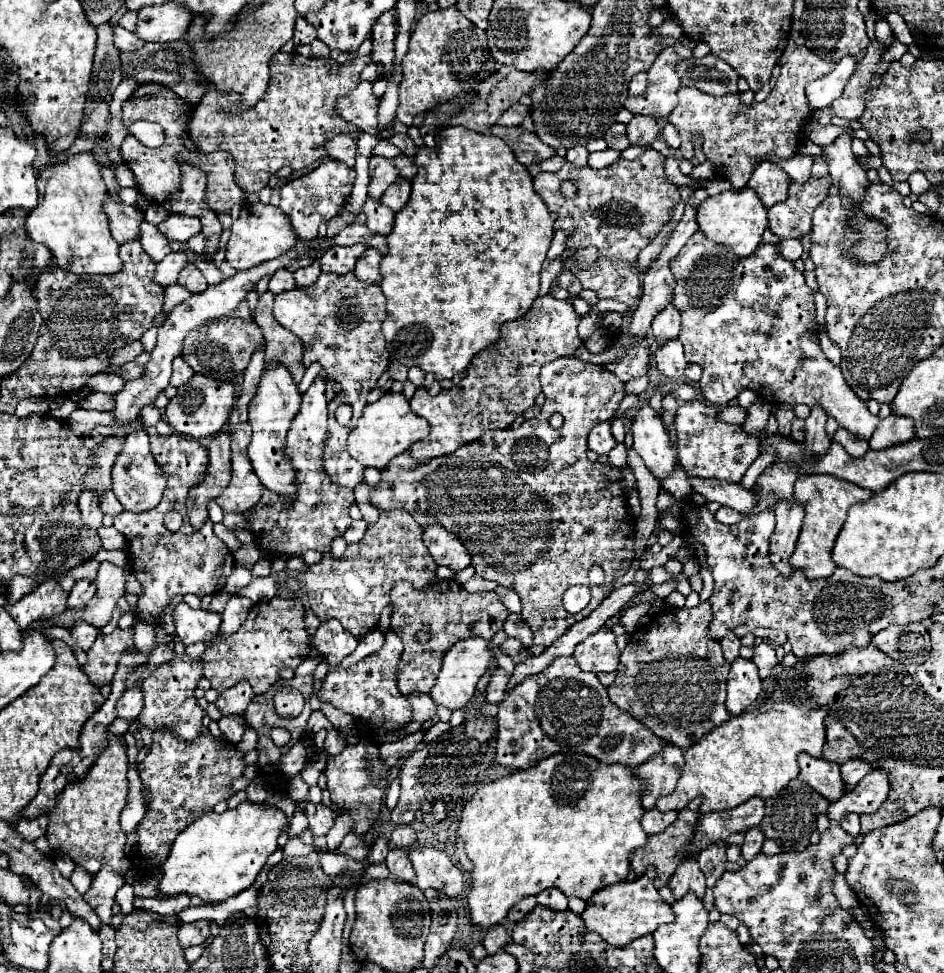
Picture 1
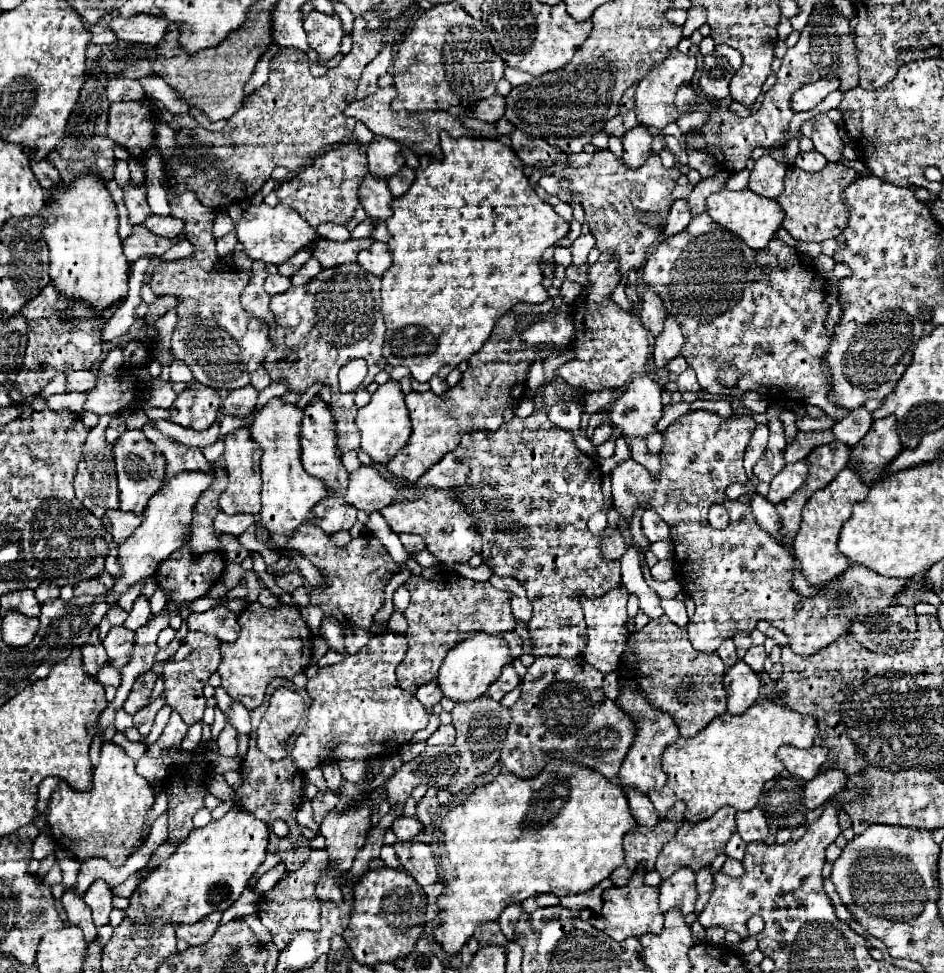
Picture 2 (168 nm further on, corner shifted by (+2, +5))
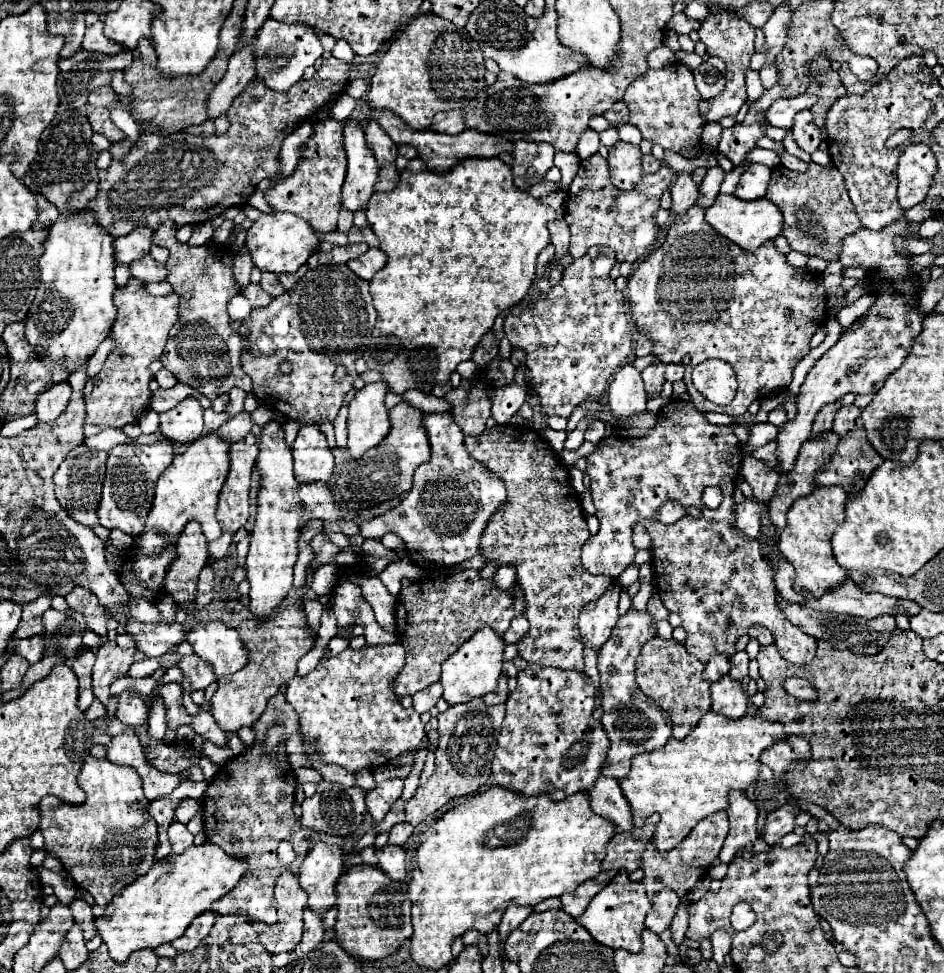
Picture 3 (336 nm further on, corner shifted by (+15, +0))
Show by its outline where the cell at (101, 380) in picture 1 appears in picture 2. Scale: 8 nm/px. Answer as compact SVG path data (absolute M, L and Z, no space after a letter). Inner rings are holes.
M75 371L67 375L67 391L85 393L97 385L97 373L93 371Z

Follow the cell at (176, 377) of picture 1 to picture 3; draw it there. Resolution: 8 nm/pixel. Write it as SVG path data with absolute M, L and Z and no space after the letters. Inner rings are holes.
M162 368L160 372L156 372L156 382L160 384L160 388L172 388L172 386L178 384L176 378L172 376L172 372L168 372L166 368Z

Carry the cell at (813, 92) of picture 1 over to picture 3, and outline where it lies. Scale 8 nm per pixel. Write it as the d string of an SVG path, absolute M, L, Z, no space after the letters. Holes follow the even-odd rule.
M798 94L794 98L782 98L776 100L768 110L766 110L766 120L770 126L778 126L778 128L792 128L794 116L806 108L810 108L816 102L816 96L812 94Z

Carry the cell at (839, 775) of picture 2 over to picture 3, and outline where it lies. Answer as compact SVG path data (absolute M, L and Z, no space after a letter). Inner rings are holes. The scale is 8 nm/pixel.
M784 804L782 808L770 812L770 816L766 818L766 824L762 826L760 830L760 836L762 840L768 844L768 846L776 846L780 844L780 840L790 834L794 830L794 816L800 812L798 806L794 804Z

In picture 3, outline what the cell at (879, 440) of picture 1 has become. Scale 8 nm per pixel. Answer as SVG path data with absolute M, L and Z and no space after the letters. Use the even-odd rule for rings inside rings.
M854 428L844 438L840 438L836 452L832 454L830 462L816 474L814 484L838 484L844 486L850 496L856 496L866 486L870 474L882 462L884 460L880 458L880 454L876 454L872 444L868 442L864 428Z

